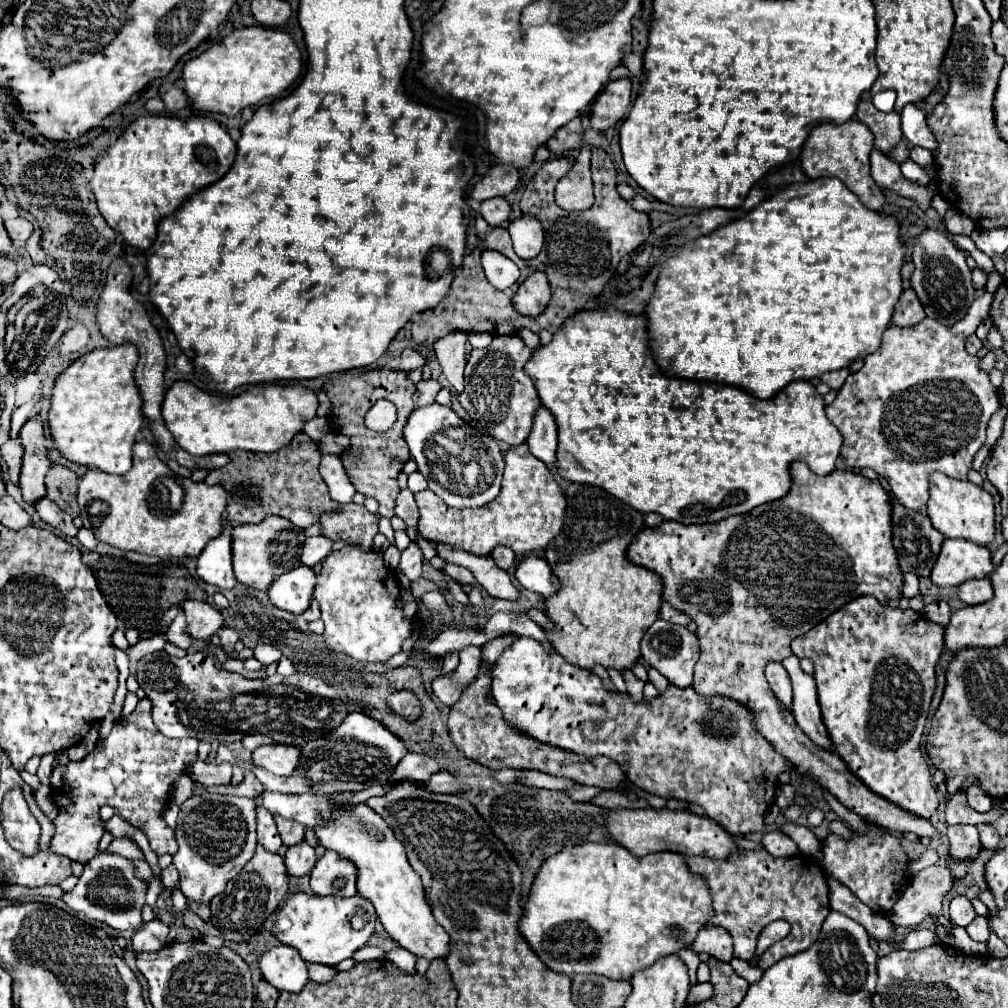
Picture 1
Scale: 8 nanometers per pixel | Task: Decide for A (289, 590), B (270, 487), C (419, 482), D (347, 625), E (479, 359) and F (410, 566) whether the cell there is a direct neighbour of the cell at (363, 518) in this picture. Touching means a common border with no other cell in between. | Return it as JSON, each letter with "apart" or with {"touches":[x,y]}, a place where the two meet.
{"A":"apart","B":{"touches":[328,511]},"C":"apart","D":{"touches":[360,546]},"E":"apart","F":"apart"}

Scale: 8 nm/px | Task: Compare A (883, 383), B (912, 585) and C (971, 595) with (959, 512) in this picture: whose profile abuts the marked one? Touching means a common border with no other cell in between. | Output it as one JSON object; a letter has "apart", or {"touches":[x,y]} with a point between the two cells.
{"A":{"touches":[943,473]},"B":"apart","C":"apart"}

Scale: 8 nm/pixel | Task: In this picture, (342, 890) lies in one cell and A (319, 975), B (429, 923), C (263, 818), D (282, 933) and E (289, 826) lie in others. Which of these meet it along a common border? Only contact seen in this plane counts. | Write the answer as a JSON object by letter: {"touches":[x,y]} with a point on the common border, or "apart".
{"A":"apart","B":{"touches":[349,861]},"C":"apart","D":{"touches":[335,896]},"E":"apart"}

